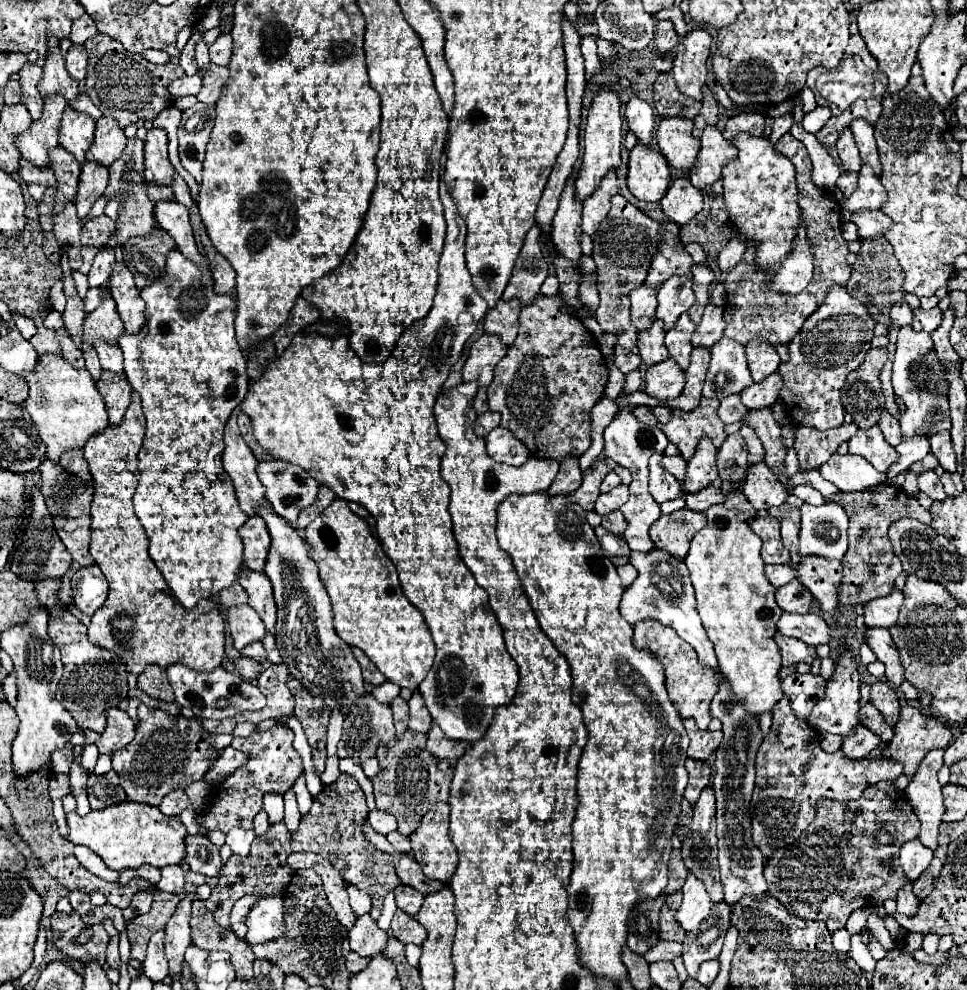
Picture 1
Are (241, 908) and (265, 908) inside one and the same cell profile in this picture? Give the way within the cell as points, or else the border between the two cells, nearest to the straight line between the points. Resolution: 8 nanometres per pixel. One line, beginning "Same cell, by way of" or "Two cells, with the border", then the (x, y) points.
Two cells, with the border (245, 939), (247, 935), (246, 917), (248, 917), (248, 913), (250, 913), (253, 905), (258, 903), (258, 901), (262, 898)

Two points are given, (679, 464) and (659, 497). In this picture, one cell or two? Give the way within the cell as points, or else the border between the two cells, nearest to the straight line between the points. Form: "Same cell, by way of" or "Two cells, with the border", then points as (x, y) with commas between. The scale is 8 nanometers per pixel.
Two cells, with the border (663, 455), (661, 466), (669, 474), (674, 475), (681, 484)

